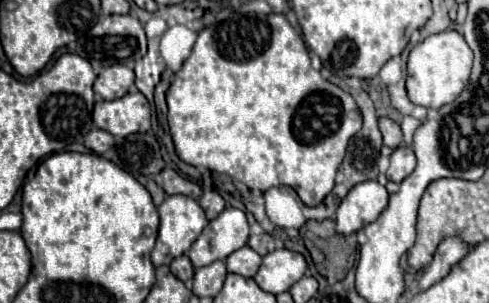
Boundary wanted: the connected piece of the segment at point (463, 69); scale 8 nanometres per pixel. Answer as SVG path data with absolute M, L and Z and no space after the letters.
M442 31L430 35L410 51L406 65L408 99L428 109L440 109L442 105L452 103L462 93L462 89L468 83L470 69L472 69L472 49L464 43L464 37L458 31Z

